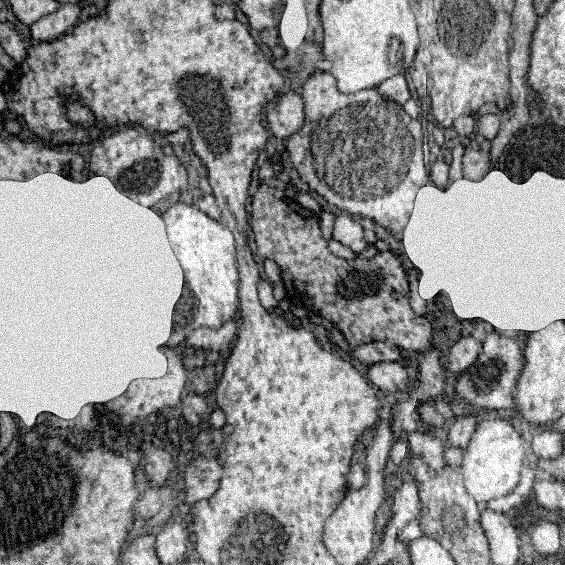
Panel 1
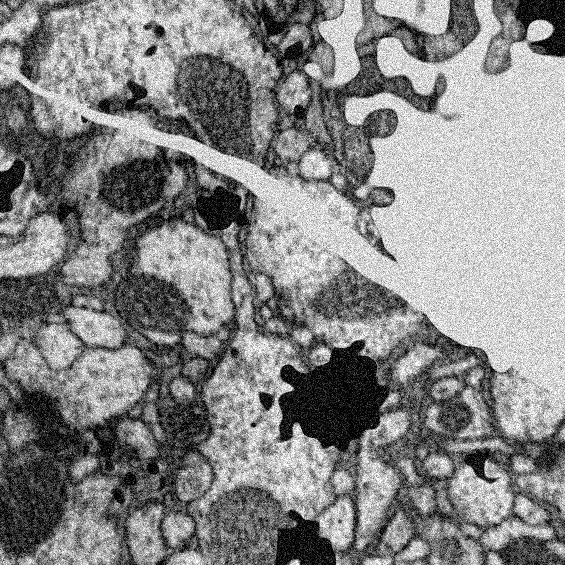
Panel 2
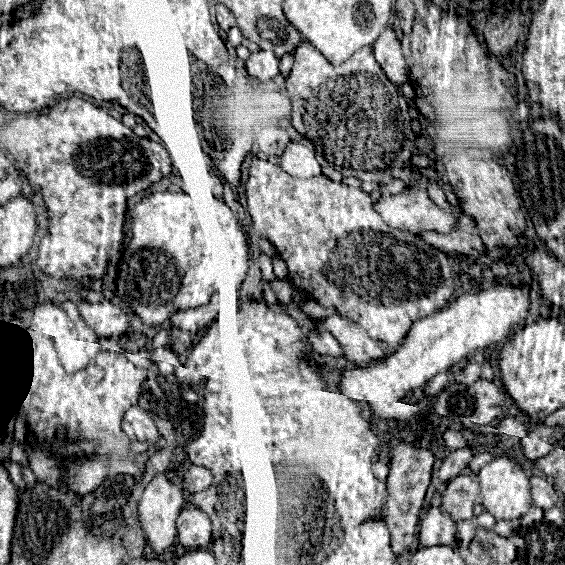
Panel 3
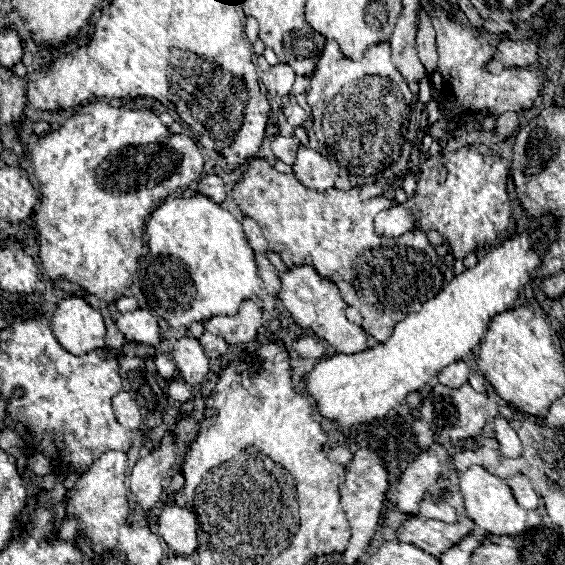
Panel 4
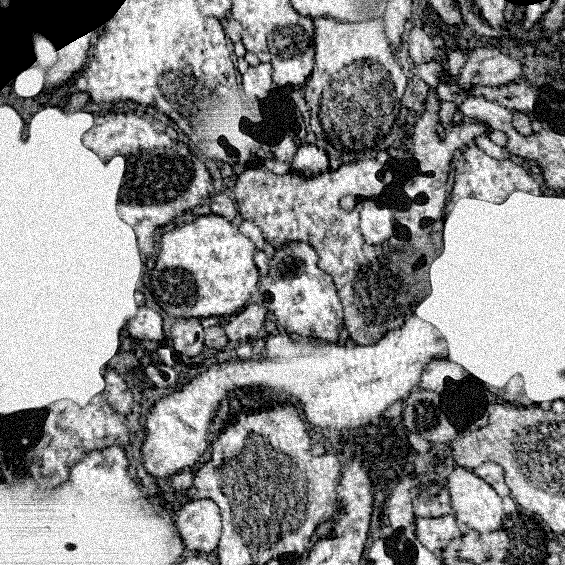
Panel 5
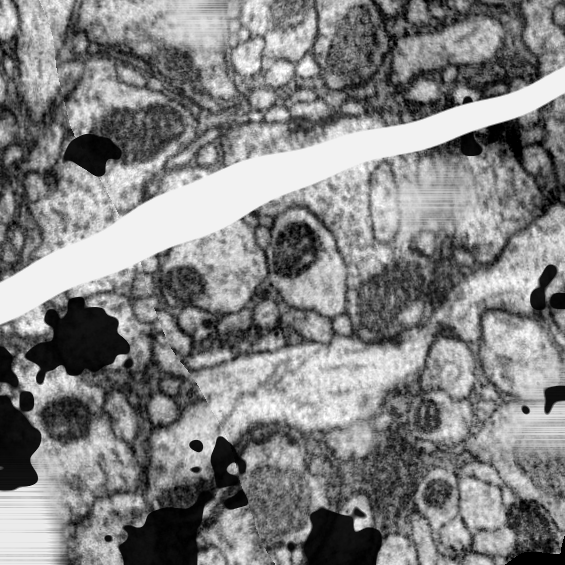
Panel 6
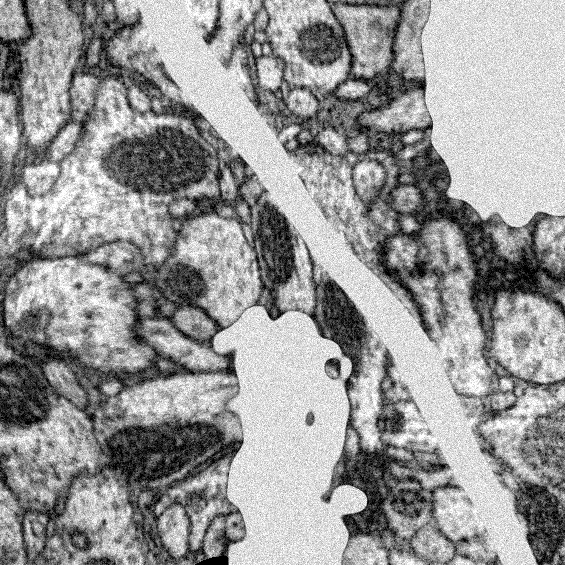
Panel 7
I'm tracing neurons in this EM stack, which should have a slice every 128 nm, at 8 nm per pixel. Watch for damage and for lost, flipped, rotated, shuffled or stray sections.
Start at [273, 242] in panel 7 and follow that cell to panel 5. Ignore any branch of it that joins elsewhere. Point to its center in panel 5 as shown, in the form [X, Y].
[304, 298]

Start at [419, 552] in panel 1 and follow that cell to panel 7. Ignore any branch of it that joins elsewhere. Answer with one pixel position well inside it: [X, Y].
[364, 560]

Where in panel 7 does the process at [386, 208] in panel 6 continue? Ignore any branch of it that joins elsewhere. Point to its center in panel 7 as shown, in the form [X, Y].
[368, 175]

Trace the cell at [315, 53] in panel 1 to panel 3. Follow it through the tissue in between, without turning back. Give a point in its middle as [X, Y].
[263, 67]

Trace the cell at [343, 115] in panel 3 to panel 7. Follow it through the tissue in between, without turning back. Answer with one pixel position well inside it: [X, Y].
[368, 29]

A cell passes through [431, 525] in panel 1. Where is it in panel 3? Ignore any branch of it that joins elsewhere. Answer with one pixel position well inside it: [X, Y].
[489, 553]

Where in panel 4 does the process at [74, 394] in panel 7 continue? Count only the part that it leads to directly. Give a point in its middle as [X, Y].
[126, 411]

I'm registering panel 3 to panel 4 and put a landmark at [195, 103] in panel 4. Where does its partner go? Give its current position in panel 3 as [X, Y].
[146, 99]

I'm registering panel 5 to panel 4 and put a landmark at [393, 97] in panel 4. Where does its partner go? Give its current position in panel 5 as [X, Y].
[386, 91]

